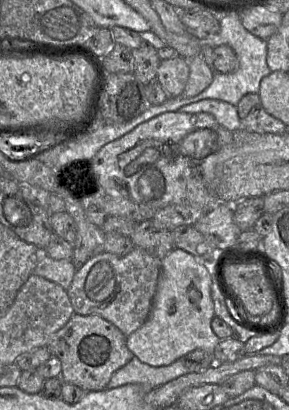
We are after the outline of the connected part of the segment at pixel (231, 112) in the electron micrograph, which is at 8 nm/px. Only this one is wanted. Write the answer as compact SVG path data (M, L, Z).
M205 99L185 105L178 111L190 114L211 114L221 126L232 132L241 127L241 119L238 116L236 106L225 101Z

